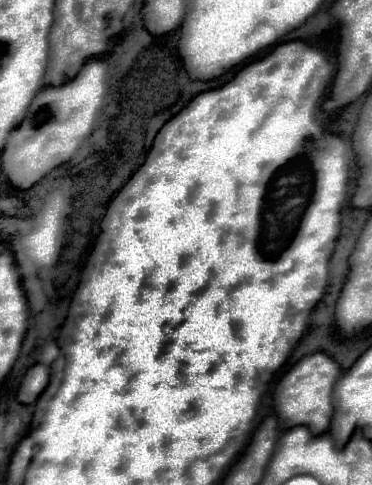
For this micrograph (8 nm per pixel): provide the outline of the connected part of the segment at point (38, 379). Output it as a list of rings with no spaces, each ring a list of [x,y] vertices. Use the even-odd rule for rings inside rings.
[[[32,365],[20,383],[20,389],[16,395],[18,403],[32,405],[38,399],[38,395],[44,391],[46,383],[48,383],[48,367],[46,365]]]

